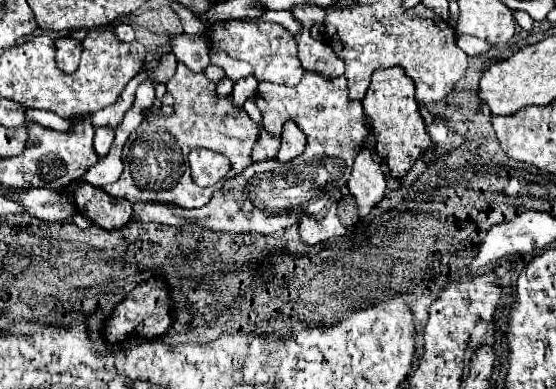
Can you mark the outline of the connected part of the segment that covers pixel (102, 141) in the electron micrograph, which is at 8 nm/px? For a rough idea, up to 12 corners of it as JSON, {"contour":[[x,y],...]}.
{"contour":[[98,126],[96,154],[106,156],[114,140],[114,128]]}

